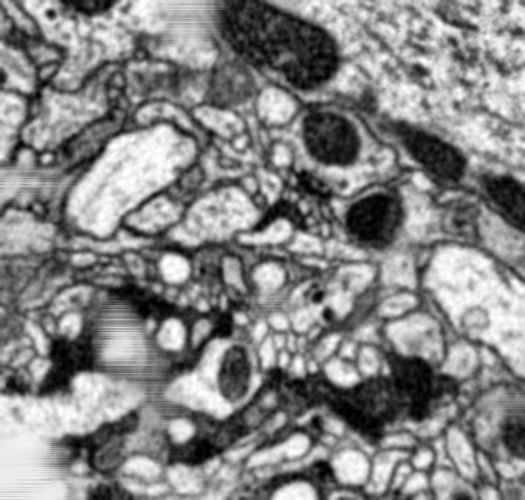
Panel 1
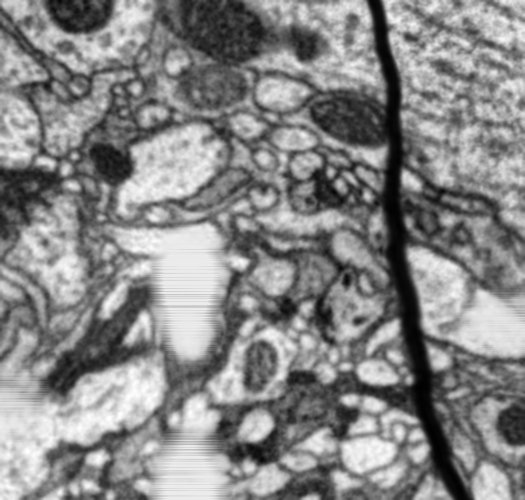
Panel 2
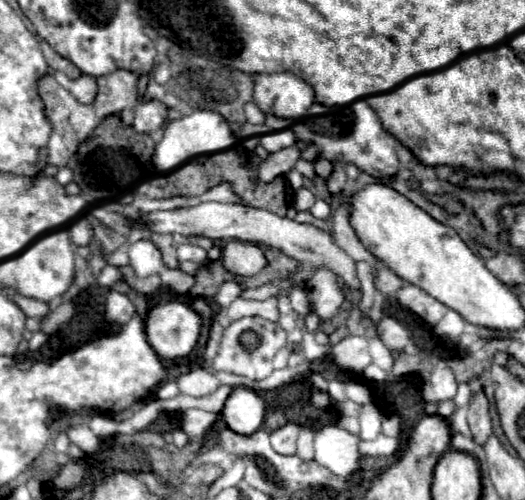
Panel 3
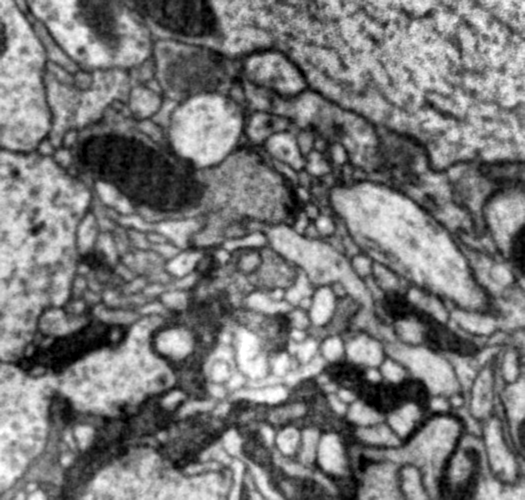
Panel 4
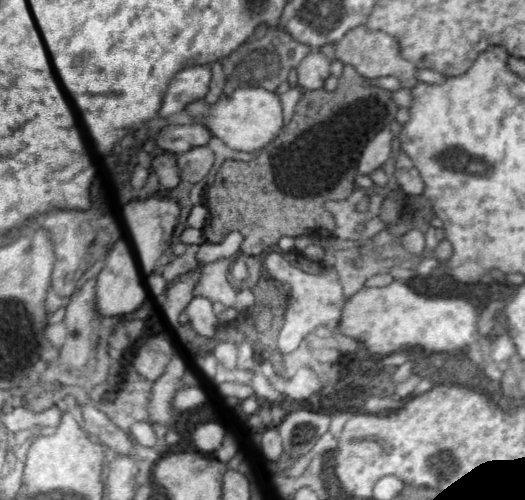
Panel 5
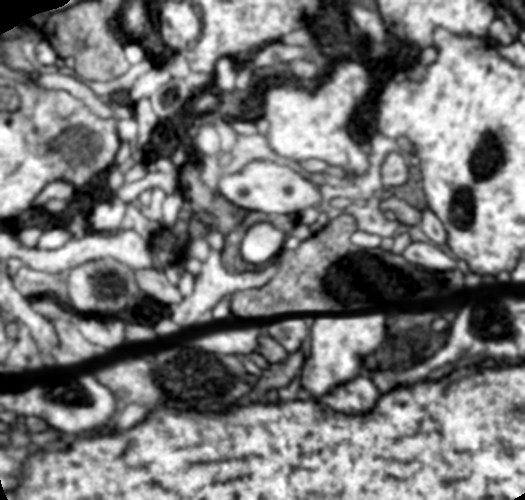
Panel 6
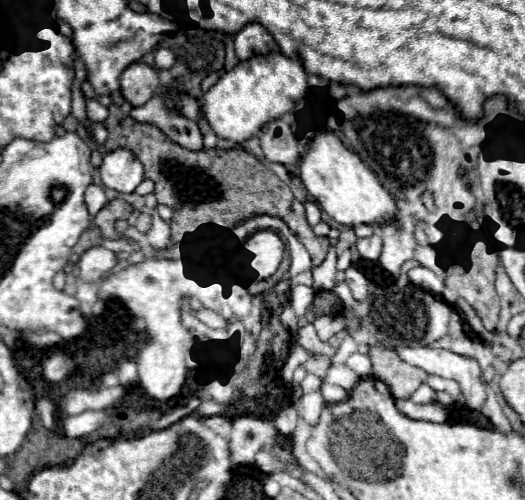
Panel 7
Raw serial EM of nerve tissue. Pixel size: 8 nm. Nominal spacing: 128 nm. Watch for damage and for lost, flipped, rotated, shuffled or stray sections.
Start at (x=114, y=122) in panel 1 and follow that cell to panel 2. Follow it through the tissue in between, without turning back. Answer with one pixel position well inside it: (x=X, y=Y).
(x=105, y=157)

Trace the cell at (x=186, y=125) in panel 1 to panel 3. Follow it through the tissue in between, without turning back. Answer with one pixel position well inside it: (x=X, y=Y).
(x=151, y=114)

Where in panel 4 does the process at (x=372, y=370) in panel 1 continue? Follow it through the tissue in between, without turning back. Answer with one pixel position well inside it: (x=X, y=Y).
(x=413, y=330)

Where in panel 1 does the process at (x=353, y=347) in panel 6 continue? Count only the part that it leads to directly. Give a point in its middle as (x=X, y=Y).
(x=136, y=164)

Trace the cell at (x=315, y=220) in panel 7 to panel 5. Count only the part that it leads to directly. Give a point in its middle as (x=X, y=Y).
(x=197, y=217)

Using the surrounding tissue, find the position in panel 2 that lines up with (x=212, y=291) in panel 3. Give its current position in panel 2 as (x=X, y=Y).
(x=236, y=301)

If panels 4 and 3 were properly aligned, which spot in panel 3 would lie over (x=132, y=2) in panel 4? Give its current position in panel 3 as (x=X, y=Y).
(x=136, y=10)

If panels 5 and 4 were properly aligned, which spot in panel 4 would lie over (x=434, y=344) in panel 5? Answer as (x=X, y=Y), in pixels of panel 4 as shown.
(x=118, y=394)

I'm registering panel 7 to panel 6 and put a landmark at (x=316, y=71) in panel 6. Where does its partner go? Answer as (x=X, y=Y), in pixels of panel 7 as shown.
(x=119, y=393)

